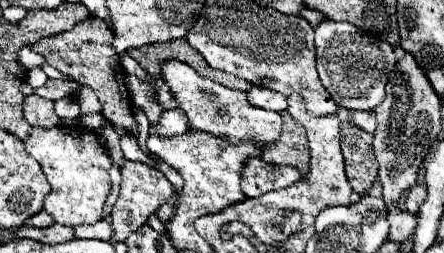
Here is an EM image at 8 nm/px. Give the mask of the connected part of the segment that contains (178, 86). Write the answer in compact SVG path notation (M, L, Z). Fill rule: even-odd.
M167 60L161 64L161 80L169 86L173 98L177 100L177 110L185 112L189 118L189 130L211 132L217 138L231 140L231 144L255 142L259 146L271 144L281 134L281 116L279 112L261 110L247 102L245 92L225 88L209 78L203 78L189 64L181 60Z

